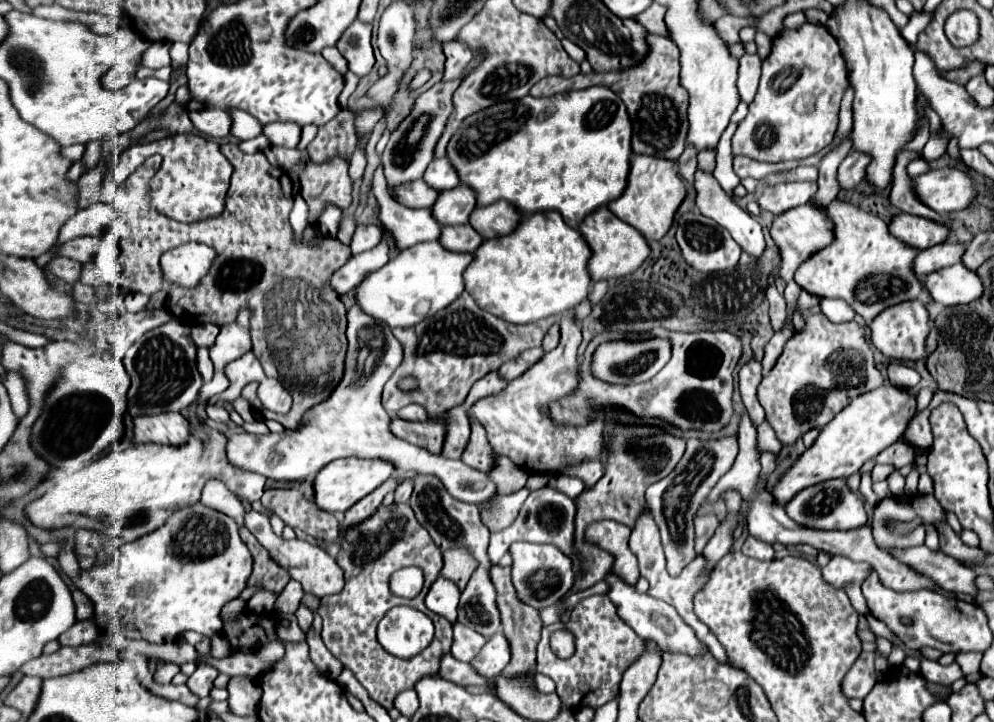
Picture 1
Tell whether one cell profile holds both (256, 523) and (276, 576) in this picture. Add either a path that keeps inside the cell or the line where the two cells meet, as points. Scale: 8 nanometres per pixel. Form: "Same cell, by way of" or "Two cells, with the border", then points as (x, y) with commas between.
Two cells, with the border (244, 525), (258, 540), (258, 543), (269, 551), (270, 557), (279, 566), (289, 571), (290, 579)

